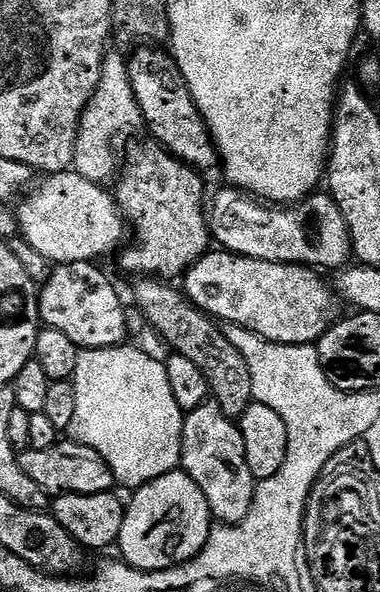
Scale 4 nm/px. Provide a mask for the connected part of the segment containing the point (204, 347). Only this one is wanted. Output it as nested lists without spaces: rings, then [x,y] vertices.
[[[139,278],[135,283],[135,300],[141,311],[147,315],[147,320],[172,344],[178,355],[190,358],[201,374],[205,374],[205,382],[209,382],[211,396],[225,410],[225,414],[238,418],[249,410],[254,401],[253,374],[249,374],[249,362],[225,338],[222,327],[208,313],[202,312],[198,306],[191,303],[186,295],[174,283],[163,278]]]

